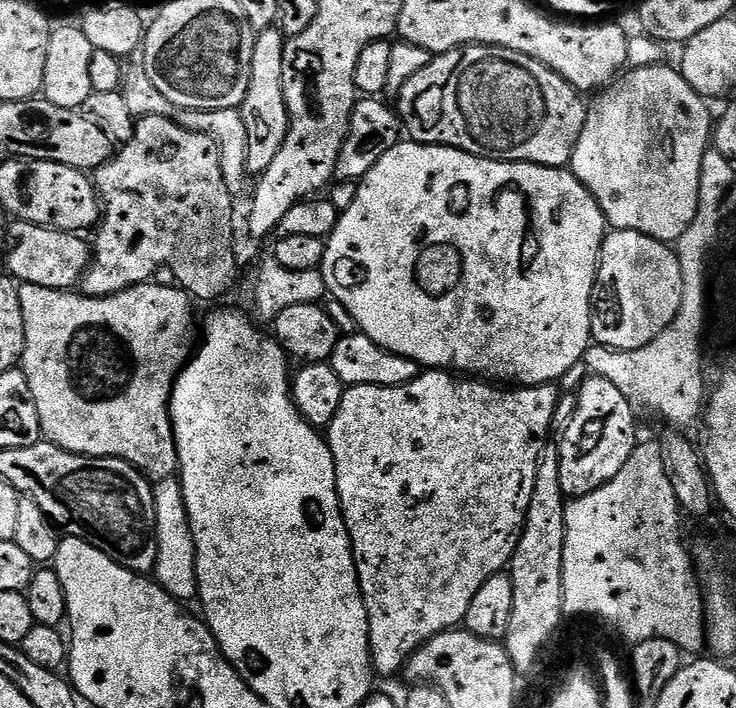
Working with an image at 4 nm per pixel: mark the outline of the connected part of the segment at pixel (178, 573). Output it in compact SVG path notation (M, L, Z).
M177 477L162 479L155 483L154 518L156 519L156 541L158 542L158 558L154 573L157 583L167 594L178 602L192 601L197 597L196 547L193 534L189 528L184 495Z

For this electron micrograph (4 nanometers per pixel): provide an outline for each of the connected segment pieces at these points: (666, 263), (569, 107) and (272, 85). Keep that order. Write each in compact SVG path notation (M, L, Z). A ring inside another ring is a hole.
M609 231L602 242L600 251L600 265L596 271L596 291L592 298L592 339L597 345L604 345L608 348L616 348L618 351L638 350L639 347L652 343L664 330L666 330L675 316L678 314L682 301L682 275L679 270L679 262L675 251L667 243L648 237L638 232Z
M470 44L463 48L455 48L449 52L433 55L432 61L422 70L418 70L405 86L398 92L400 108L398 116L402 121L405 133L409 132L411 139L418 144L441 144L447 148L457 148L466 154L485 156L487 160L510 160L518 164L541 164L547 168L563 168L569 163L574 154L574 146L582 134L584 125L584 114L586 111L586 100L581 93L570 82L566 82L554 70L550 70L544 64L529 63L528 56L521 52L515 52L509 48L496 48L493 44Z
M275 27L261 31L256 37L254 58L250 58L250 90L238 109L246 136L246 166L249 173L262 174L278 158L288 133L288 107L282 90L282 58L286 37Z

